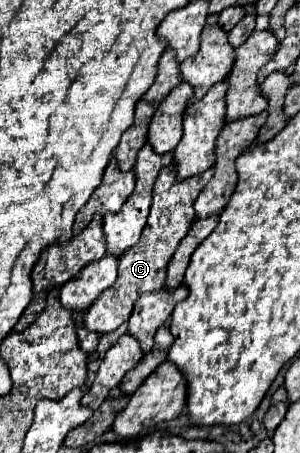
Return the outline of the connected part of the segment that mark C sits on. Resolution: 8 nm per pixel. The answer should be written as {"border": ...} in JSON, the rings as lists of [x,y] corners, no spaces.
{"border":[[[170,163],[168,167],[162,169],[154,183],[154,193],[152,193],[152,207],[148,215],[146,229],[142,231],[140,241],[126,249],[120,255],[120,265],[118,265],[118,279],[114,285],[110,285],[106,291],[100,293],[100,297],[90,305],[86,313],[86,329],[96,331],[96,333],[110,333],[116,331],[124,321],[128,321],[134,301],[150,291],[158,291],[164,287],[166,281],[166,267],[178,247],[178,243],[186,237],[190,223],[196,219],[194,215],[194,201],[204,189],[204,185],[212,177],[212,169],[208,169],[202,175],[194,175],[188,179],[178,181],[176,179],[176,165]]]}

